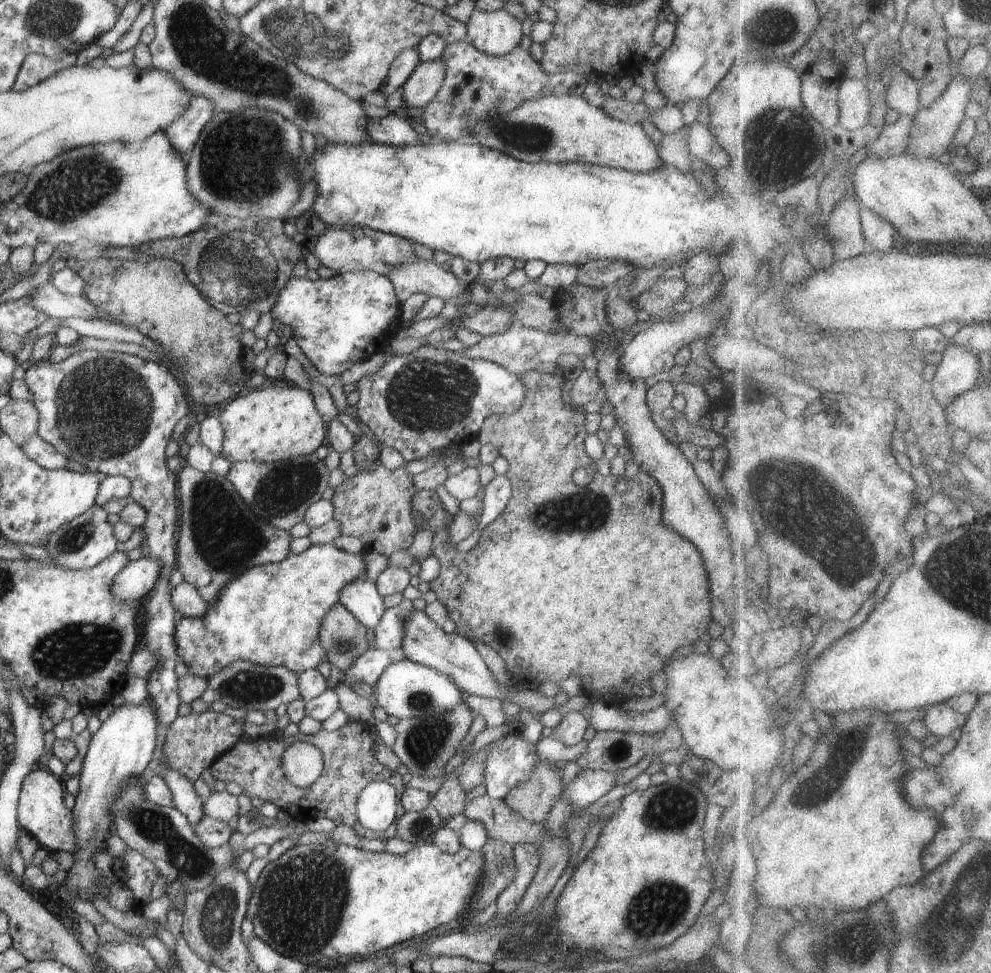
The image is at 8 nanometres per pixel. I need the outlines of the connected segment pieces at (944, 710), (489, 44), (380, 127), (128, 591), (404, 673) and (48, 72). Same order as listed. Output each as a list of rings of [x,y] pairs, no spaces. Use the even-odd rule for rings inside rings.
[[[940,703],[930,707],[926,711],[923,721],[929,734],[936,737],[952,736],[958,728],[963,729],[969,716],[956,712],[951,704]]]
[[[474,8],[466,23],[468,41],[476,50],[492,56],[506,56],[520,46],[521,22],[504,9],[482,12]]]
[[[390,112],[383,118],[370,118],[364,126],[366,134],[373,142],[390,146],[412,146],[419,144],[418,132],[412,128],[410,120]]]
[[[140,557],[130,561],[112,580],[112,596],[118,602],[140,602],[160,578],[160,560]]]
[[[408,659],[386,666],[374,688],[378,706],[382,706],[388,716],[396,716],[399,719],[416,716],[438,717],[456,708],[465,694],[454,684],[454,680],[450,680],[450,676]]]
[[[61,52],[56,56],[44,56],[38,53],[28,55],[20,66],[11,90],[20,92],[26,88],[40,84],[48,76],[54,76],[66,68],[76,64],[78,53]]]

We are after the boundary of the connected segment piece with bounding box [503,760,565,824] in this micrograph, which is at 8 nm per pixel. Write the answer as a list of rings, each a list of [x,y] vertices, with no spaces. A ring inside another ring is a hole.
[[[538,760],[532,778],[518,784],[503,799],[528,822],[543,824],[548,820],[549,812],[564,788],[562,770],[556,768],[556,762]]]

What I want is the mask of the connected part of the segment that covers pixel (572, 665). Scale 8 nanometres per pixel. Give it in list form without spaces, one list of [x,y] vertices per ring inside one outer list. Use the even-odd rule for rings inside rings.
[[[531,370],[520,376],[524,388],[526,388],[526,400],[520,406],[520,410],[512,416],[488,416],[484,420],[483,427],[477,434],[480,444],[490,443],[496,447],[499,454],[506,458],[509,464],[505,475],[512,485],[512,498],[508,500],[504,512],[484,528],[478,543],[468,551],[460,552],[457,545],[450,541],[450,526],[453,519],[450,512],[444,507],[444,500],[438,496],[435,490],[422,489],[412,496],[412,514],[418,530],[430,530],[434,532],[431,554],[441,564],[440,576],[429,582],[430,588],[436,594],[436,598],[448,610],[448,618],[456,625],[454,632],[468,640],[480,641],[498,652],[500,658],[506,662],[508,673],[512,676],[522,676],[530,680],[552,680],[560,683],[570,676],[578,676],[586,681],[585,688],[590,696],[612,696],[612,700],[632,700],[640,696],[653,696],[656,692],[652,686],[652,676],[656,676],[673,657],[672,654],[680,646],[697,641],[717,640],[715,625],[711,616],[711,602],[709,597],[708,574],[704,570],[704,561],[700,551],[687,538],[680,536],[671,528],[662,524],[661,512],[663,502],[663,490],[658,481],[647,472],[640,471],[633,477],[625,475],[601,475],[594,473],[592,482],[588,486],[576,486],[572,482],[572,474],[576,468],[588,468],[594,466],[593,461],[584,450],[584,440],[588,434],[584,428],[586,413],[582,410],[572,410],[562,402],[562,386],[564,380],[571,379],[566,375],[562,378]],[[644,548],[650,556],[650,560],[644,564]]]

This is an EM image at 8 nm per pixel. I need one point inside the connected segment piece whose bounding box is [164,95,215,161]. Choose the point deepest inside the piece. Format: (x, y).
(183, 133)

